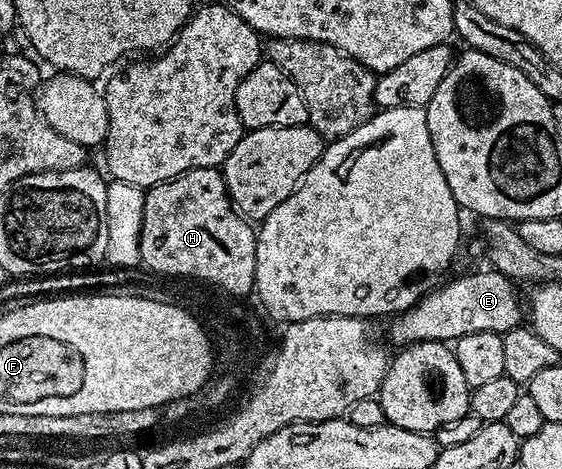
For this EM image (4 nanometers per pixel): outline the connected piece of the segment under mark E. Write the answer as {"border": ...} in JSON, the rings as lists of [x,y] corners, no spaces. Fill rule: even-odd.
{"border":[[[485,268],[477,274],[466,274],[462,278],[456,278],[437,290],[425,293],[415,302],[409,310],[403,310],[391,319],[390,338],[396,348],[411,346],[414,342],[446,342],[455,343],[457,338],[470,336],[470,332],[494,332],[504,335],[507,330],[512,330],[521,325],[520,318],[520,294],[516,291],[517,283],[500,274],[497,270]]]}

